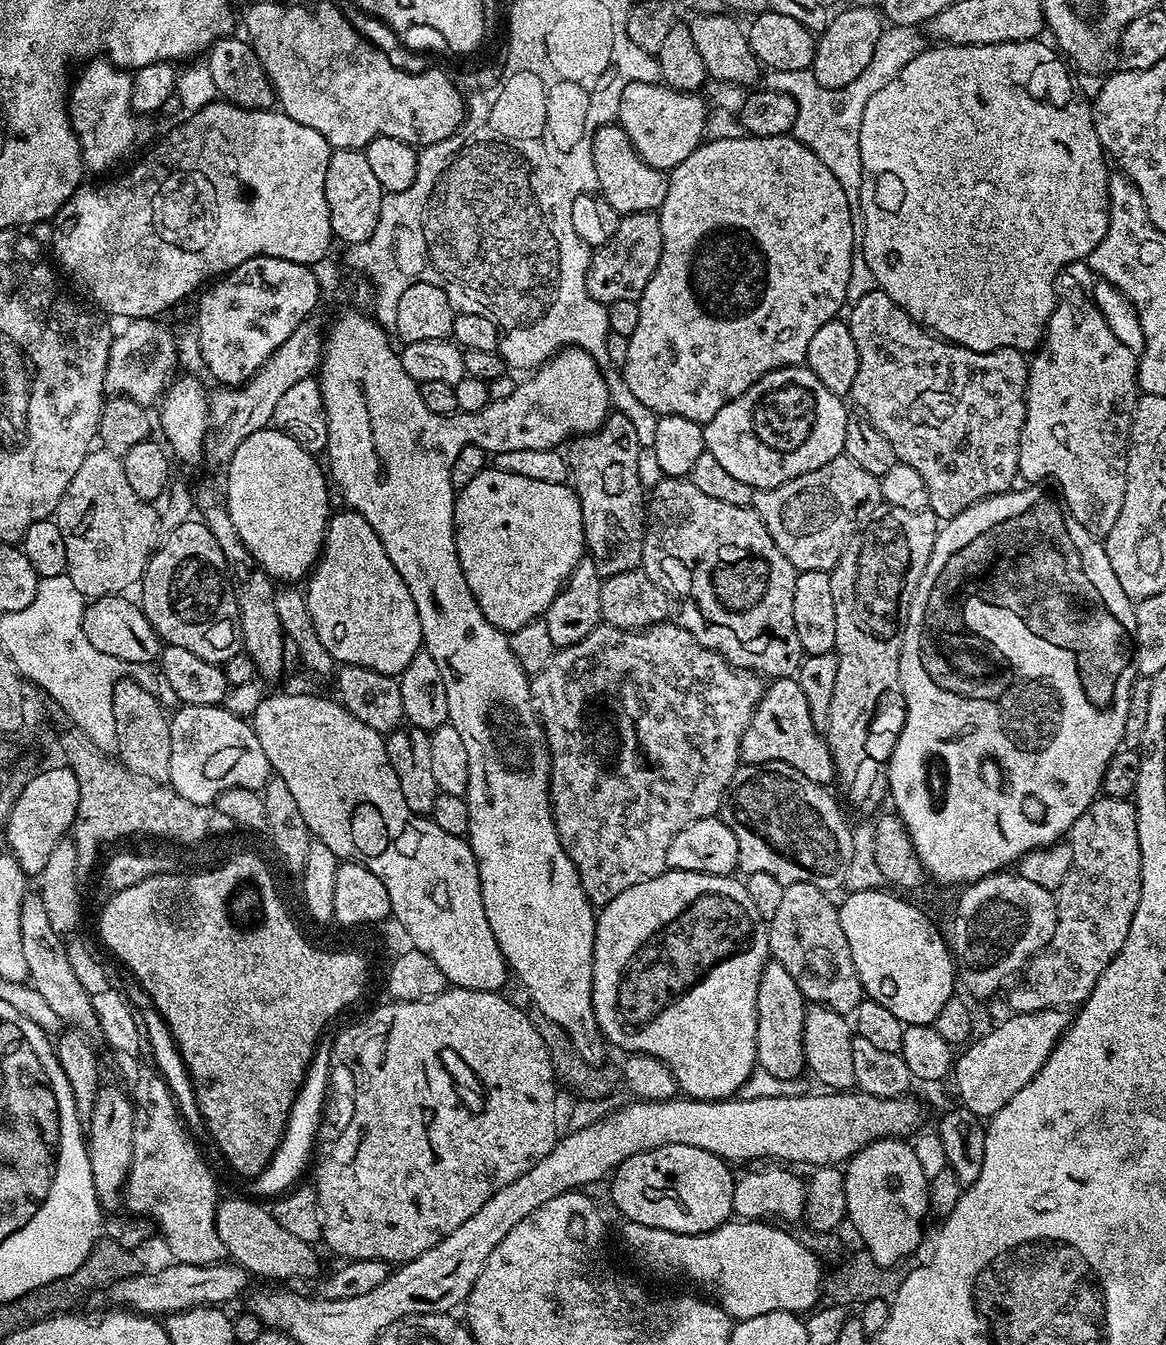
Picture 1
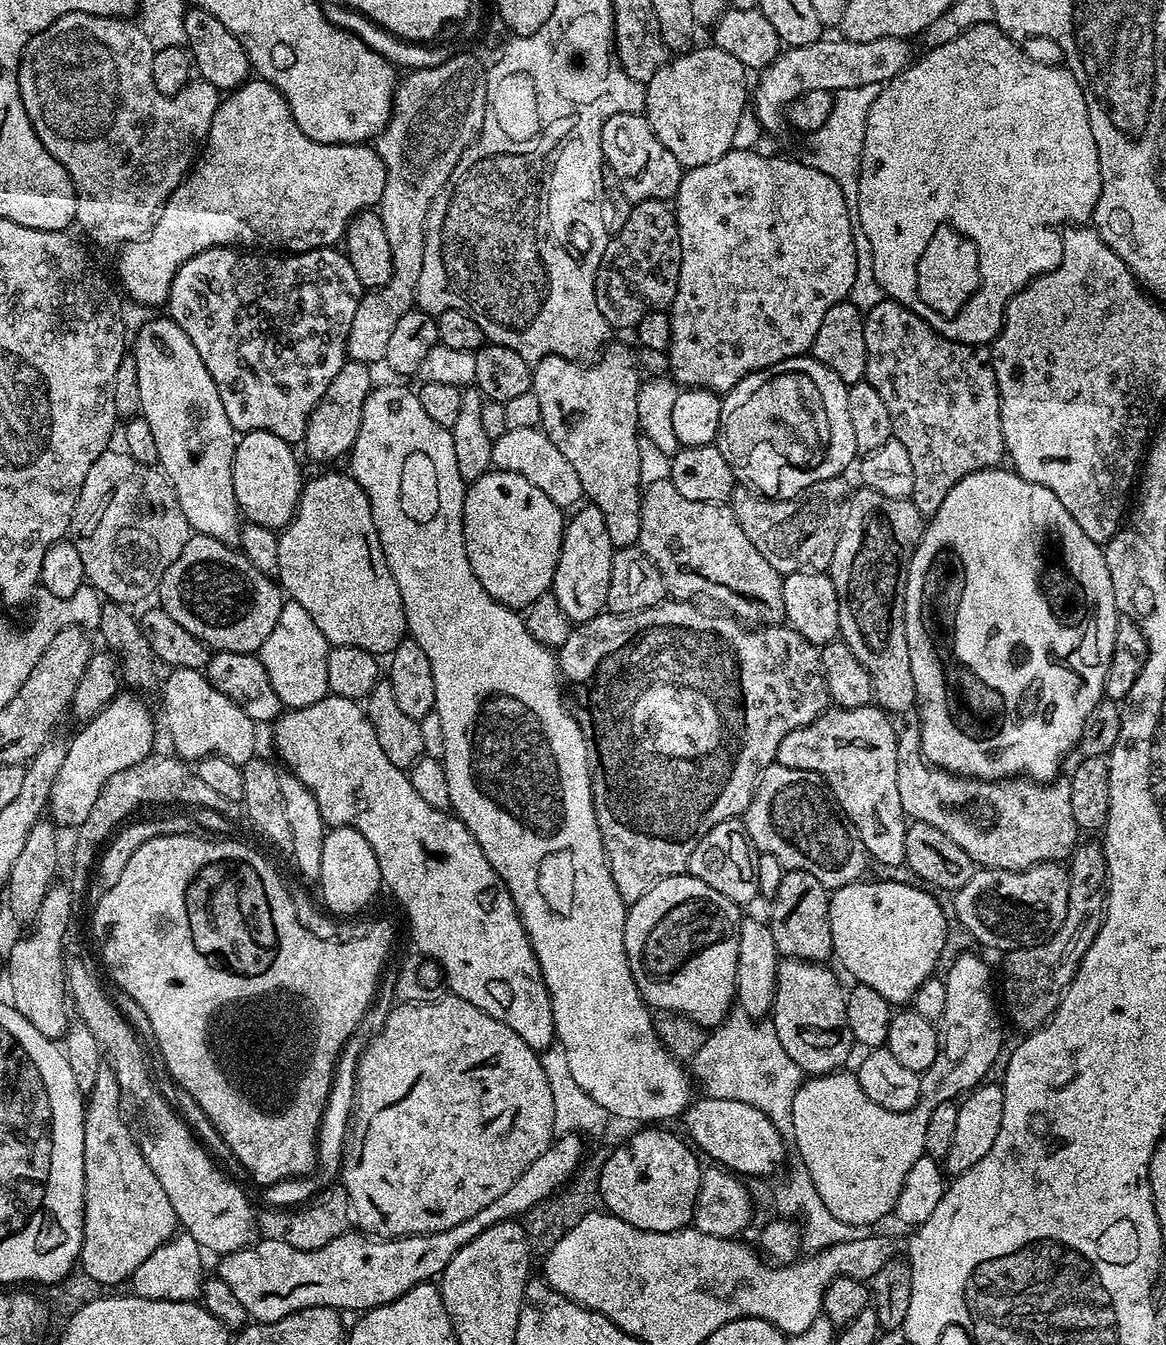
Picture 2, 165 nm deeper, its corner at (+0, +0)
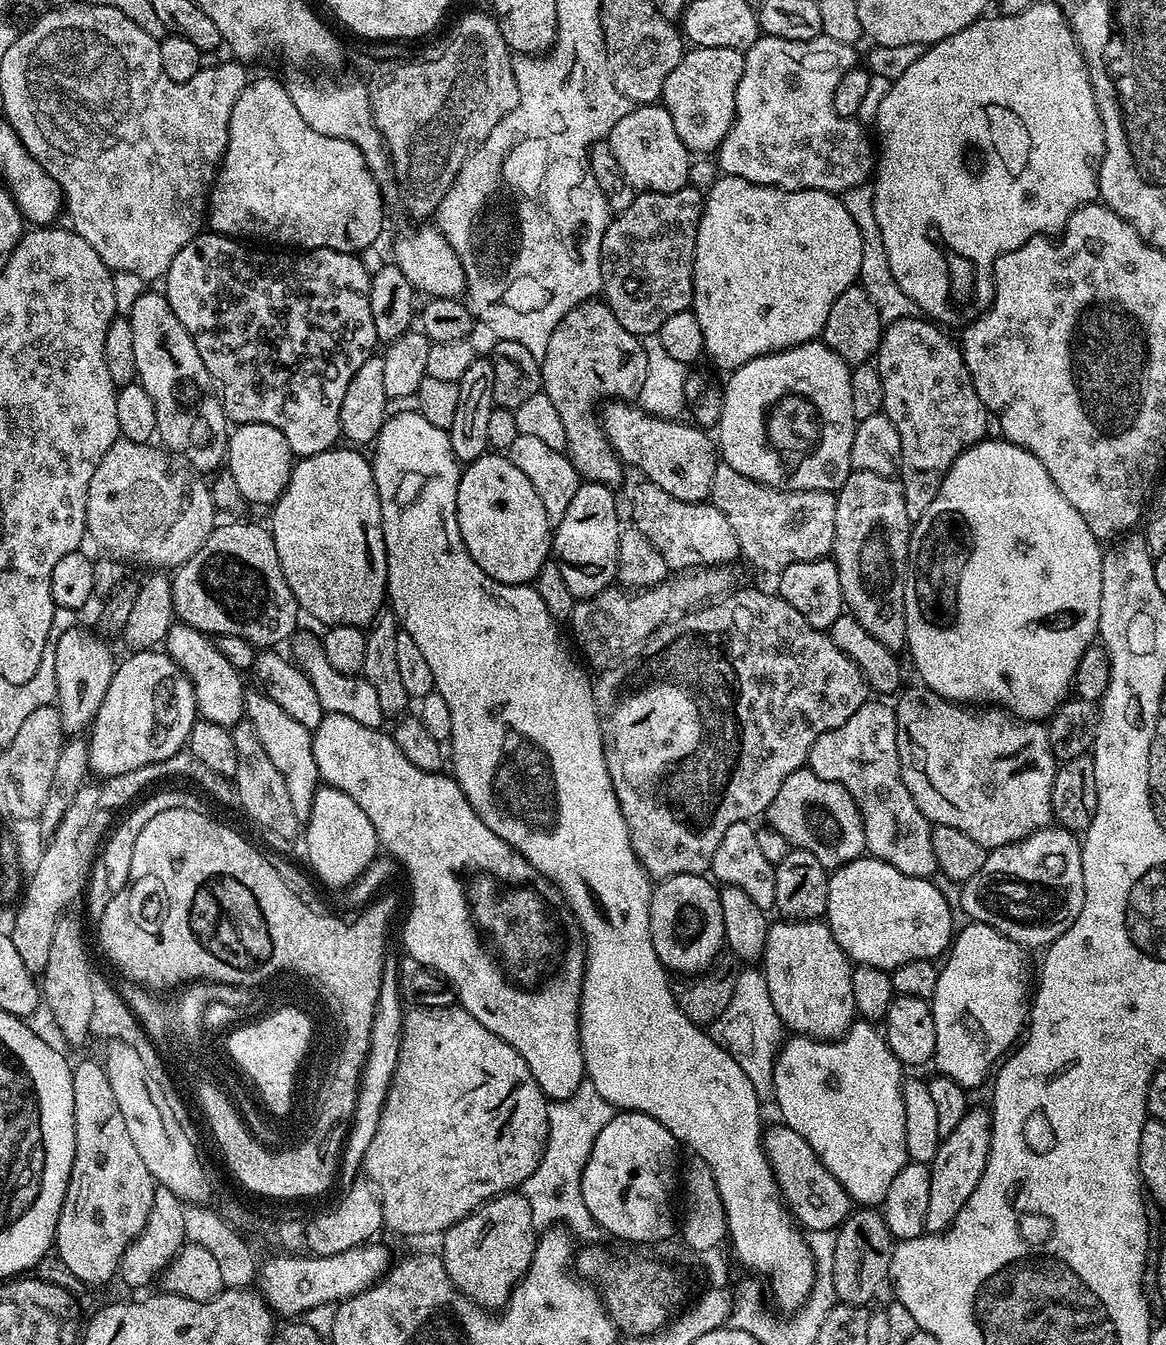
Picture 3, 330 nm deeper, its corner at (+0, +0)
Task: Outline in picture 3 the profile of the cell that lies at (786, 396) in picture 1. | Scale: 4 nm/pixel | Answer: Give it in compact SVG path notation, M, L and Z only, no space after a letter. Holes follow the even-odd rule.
M822 342L799 344L793 348L787 348L784 352L771 352L769 356L759 356L750 362L746 362L740 368L731 373L732 376L724 384L724 407L722 418L718 425L718 452L723 463L728 464L738 474L746 474L746 478L756 480L760 484L769 484L771 488L786 488L790 492L830 492L837 493L846 482L846 478L854 470L850 458L850 446L854 446L854 430L857 420L854 418L854 409L850 403L850 378L852 368L834 350L830 350Z

